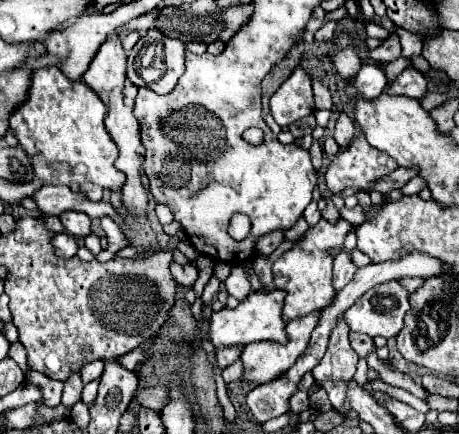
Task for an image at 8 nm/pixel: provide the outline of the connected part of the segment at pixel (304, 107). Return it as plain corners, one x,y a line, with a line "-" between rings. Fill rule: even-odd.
297,66
291,76
281,84
281,88
271,96
271,114
279,126
289,126
291,122
313,112
315,104
311,78
301,66

